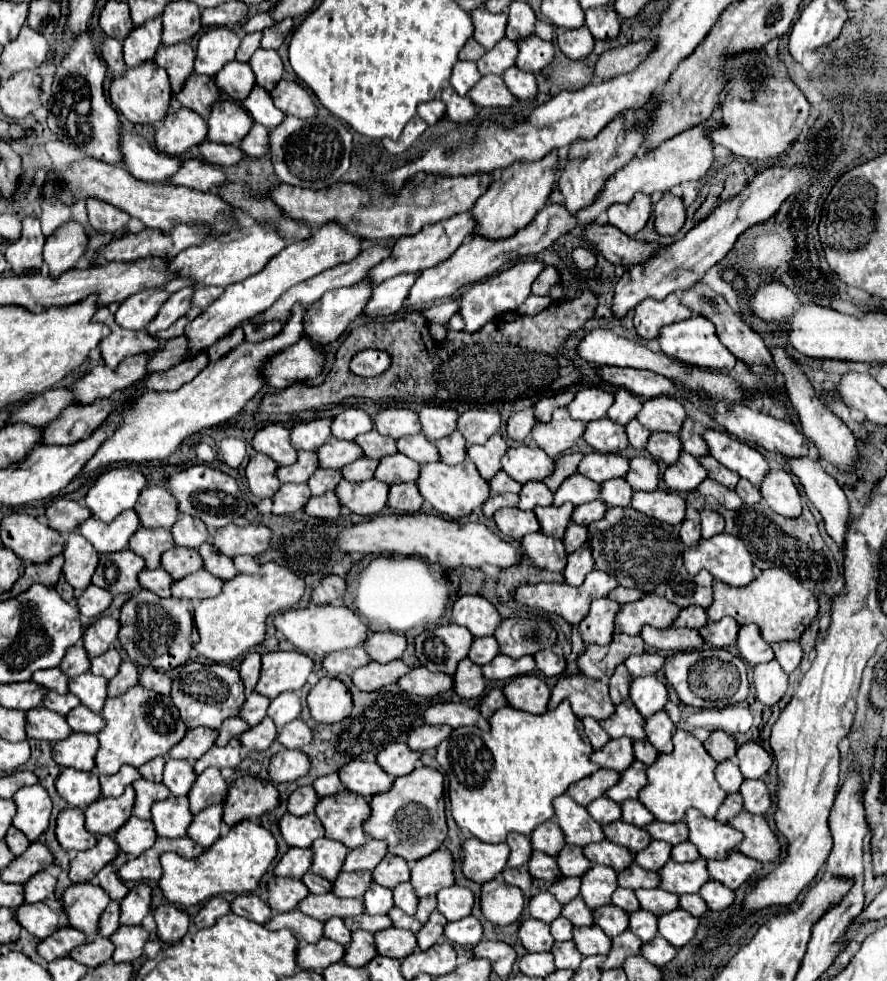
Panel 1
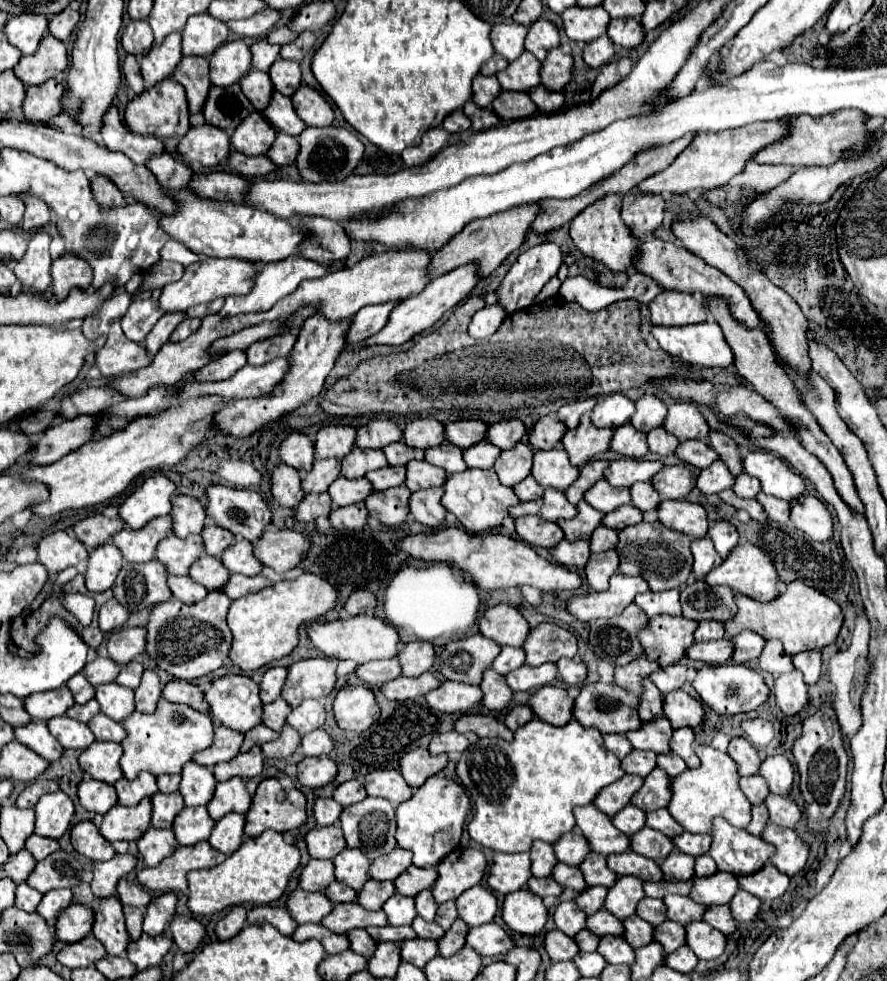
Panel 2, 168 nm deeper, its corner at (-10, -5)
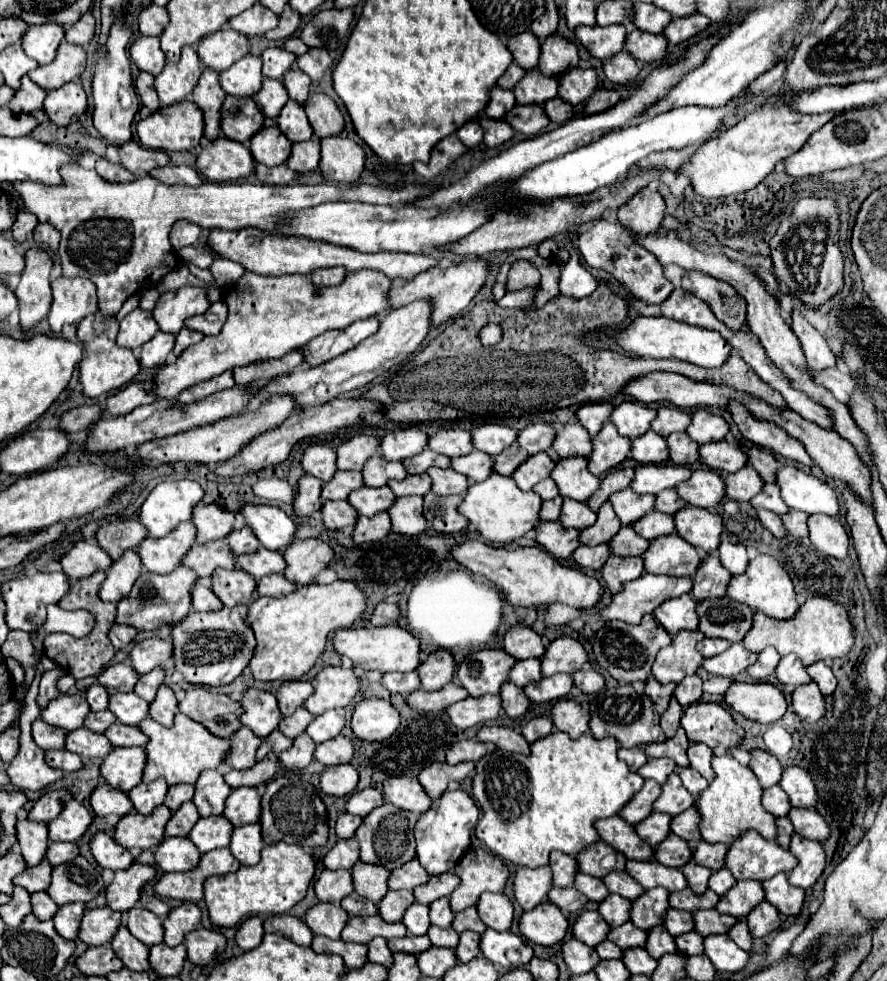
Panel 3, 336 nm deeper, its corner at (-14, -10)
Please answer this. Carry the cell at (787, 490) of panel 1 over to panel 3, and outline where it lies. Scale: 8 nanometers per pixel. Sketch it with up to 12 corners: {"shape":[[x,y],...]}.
{"shape":[[831,516],[809,518],[809,538],[821,554],[845,560],[849,534]]}

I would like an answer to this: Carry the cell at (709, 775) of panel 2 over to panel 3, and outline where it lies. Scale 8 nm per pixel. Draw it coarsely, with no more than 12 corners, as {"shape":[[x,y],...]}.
{"shape":[[731,754],[715,756],[715,780],[697,800],[701,836],[733,844],[757,830],[775,840],[763,788]]}

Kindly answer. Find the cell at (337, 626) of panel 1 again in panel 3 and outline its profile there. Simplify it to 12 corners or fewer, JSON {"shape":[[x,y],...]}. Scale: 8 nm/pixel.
{"shape":[[343,628],[335,650],[363,670],[413,672],[419,640],[405,628]]}

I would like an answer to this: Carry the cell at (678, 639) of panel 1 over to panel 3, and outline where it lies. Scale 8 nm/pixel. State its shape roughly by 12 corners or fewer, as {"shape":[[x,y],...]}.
{"shape":[[733,644],[723,654],[705,660],[711,674],[733,678],[745,672],[757,654],[743,644]]}

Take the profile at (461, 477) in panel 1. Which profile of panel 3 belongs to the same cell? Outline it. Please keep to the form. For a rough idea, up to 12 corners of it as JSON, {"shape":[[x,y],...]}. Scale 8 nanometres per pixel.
{"shape":[[491,474],[459,512],[489,540],[511,542],[541,522],[541,496]]}

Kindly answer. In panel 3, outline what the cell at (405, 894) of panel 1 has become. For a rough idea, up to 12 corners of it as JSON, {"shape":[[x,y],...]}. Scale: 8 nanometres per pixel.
{"shape":[[449,898],[429,904],[431,924],[449,928],[455,912]]}

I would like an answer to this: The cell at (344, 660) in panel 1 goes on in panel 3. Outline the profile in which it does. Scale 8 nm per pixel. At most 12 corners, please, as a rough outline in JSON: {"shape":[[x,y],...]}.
{"shape":[[389,672],[383,686],[389,692],[411,694],[421,688],[417,672]]}

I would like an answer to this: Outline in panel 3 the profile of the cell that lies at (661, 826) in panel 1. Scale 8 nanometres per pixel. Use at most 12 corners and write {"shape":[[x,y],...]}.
{"shape":[[727,844],[695,846],[693,860],[709,870],[725,868]]}

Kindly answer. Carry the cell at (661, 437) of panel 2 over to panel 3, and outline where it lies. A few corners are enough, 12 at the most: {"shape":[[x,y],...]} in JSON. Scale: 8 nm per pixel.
{"shape":[[685,432],[667,438],[669,454],[675,464],[699,460],[699,444]]}

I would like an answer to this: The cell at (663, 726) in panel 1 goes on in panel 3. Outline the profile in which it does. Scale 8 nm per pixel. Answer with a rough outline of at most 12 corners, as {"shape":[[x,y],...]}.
{"shape":[[705,744],[689,746],[691,768],[707,780],[715,778],[711,768],[713,750]]}

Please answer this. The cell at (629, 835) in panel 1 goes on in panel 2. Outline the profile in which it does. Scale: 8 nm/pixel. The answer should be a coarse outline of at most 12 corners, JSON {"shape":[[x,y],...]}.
{"shape":[[651,827],[631,835],[631,849],[653,861],[673,851],[673,841]]}

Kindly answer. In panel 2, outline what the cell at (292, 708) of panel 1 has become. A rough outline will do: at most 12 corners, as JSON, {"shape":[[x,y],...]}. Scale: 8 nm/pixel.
{"shape":[[305,699],[291,709],[287,723],[301,735],[325,721],[321,701]]}

